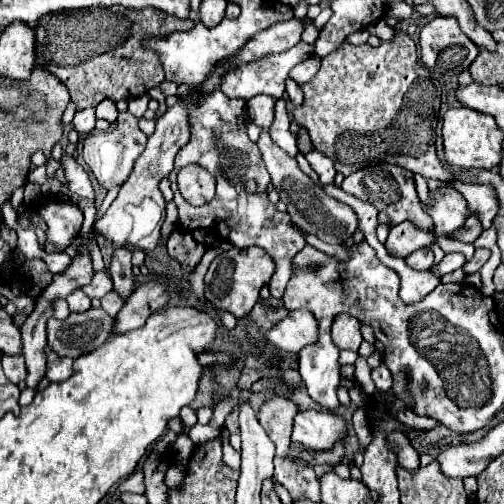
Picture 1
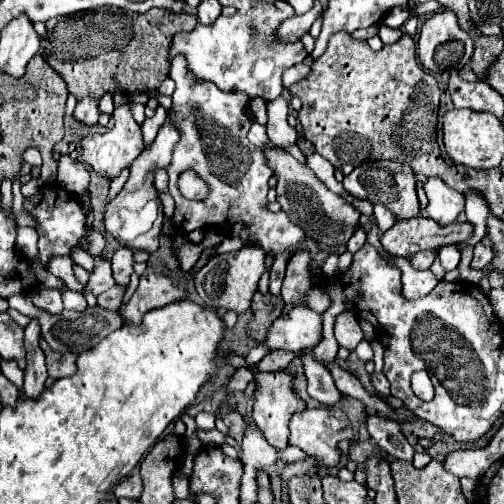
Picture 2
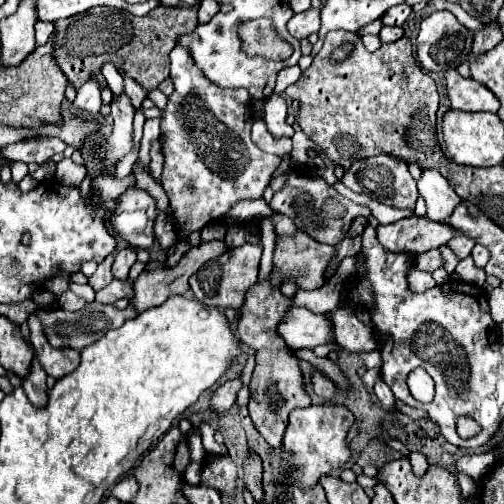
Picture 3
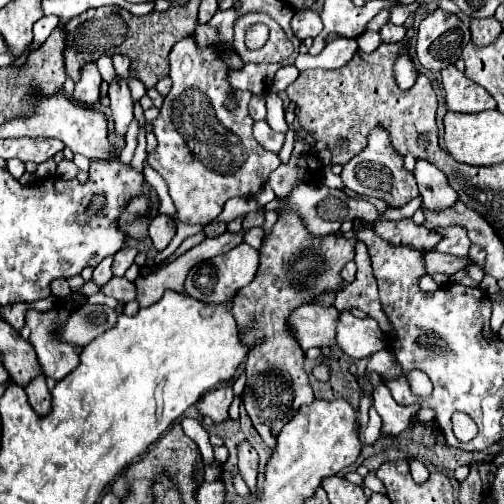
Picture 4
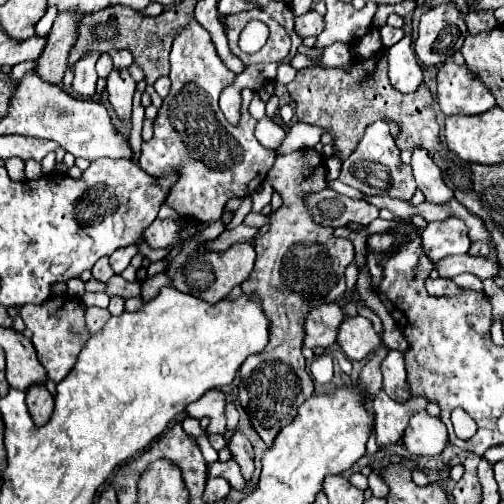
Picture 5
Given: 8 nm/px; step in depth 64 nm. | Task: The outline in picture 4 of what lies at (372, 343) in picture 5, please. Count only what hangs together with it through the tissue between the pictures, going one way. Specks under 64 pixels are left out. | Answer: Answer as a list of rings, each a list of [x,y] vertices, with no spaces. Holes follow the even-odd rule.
[[[344,310],[338,316],[336,344],[352,358],[368,358],[370,354],[386,346],[384,334],[374,318],[356,318],[352,312]]]

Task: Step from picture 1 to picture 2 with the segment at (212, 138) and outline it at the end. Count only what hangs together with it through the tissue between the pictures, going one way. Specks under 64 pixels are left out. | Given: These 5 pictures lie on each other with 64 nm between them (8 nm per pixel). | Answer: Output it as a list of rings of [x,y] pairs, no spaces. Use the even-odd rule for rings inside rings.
[[[176,56],[172,60],[172,68],[170,68],[170,78],[176,82],[176,90],[174,90],[174,104],[172,104],[172,112],[174,112],[174,120],[180,128],[182,140],[176,144],[174,148],[174,156],[172,156],[172,164],[168,168],[168,184],[170,184],[170,196],[176,202],[176,212],[174,212],[174,222],[180,230],[184,230],[186,234],[190,234],[196,228],[204,228],[204,226],[216,226],[220,228],[224,234],[228,236],[238,236],[244,244],[256,244],[260,248],[264,248],[264,252],[274,256],[272,268],[270,268],[270,294],[280,296],[280,288],[286,276],[286,262],[292,256],[292,250],[306,240],[304,232],[292,224],[288,220],[286,214],[274,214],[268,210],[268,180],[272,176],[272,170],[266,164],[266,158],[262,154],[262,150],[254,144],[250,144],[250,140],[246,138],[248,128],[252,124],[252,116],[248,112],[248,102],[250,98],[244,92],[222,92],[220,88],[216,88],[214,84],[202,82],[202,80],[194,80],[190,76],[190,72],[186,70],[184,58]],[[184,170],[196,170],[200,178],[204,178],[210,184],[210,194],[206,200],[202,202],[190,202],[186,198],[180,196],[178,190],[178,176]]]

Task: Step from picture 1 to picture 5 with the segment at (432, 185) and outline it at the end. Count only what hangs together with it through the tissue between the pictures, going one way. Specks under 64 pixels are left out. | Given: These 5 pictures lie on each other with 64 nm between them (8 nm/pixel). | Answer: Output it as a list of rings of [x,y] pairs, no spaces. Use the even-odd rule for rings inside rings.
[[[454,216],[442,222],[430,222],[426,228],[424,228],[424,232],[422,232],[422,248],[424,248],[424,254],[426,254],[430,260],[434,260],[434,262],[436,262],[436,260],[442,260],[444,256],[450,256],[450,254],[466,254],[471,243],[465,222]]]

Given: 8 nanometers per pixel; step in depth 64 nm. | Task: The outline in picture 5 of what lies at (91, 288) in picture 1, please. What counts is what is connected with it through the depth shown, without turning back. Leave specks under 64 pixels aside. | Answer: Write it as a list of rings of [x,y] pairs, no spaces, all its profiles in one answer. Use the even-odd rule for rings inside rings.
[[[100,258],[100,260],[94,264],[92,274],[94,274],[94,278],[96,278],[96,280],[100,280],[100,282],[108,282],[108,280],[110,280],[110,276],[114,274],[114,272],[112,272],[112,268],[110,268],[108,258]]]

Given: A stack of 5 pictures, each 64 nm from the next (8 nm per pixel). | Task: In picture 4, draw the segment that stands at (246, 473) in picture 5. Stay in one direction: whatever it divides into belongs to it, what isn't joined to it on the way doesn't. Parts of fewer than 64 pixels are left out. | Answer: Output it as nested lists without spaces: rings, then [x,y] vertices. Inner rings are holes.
[[[242,442],[238,446],[238,470],[242,474],[242,480],[248,484],[250,492],[256,492],[256,476],[258,476],[258,454],[248,444]]]

